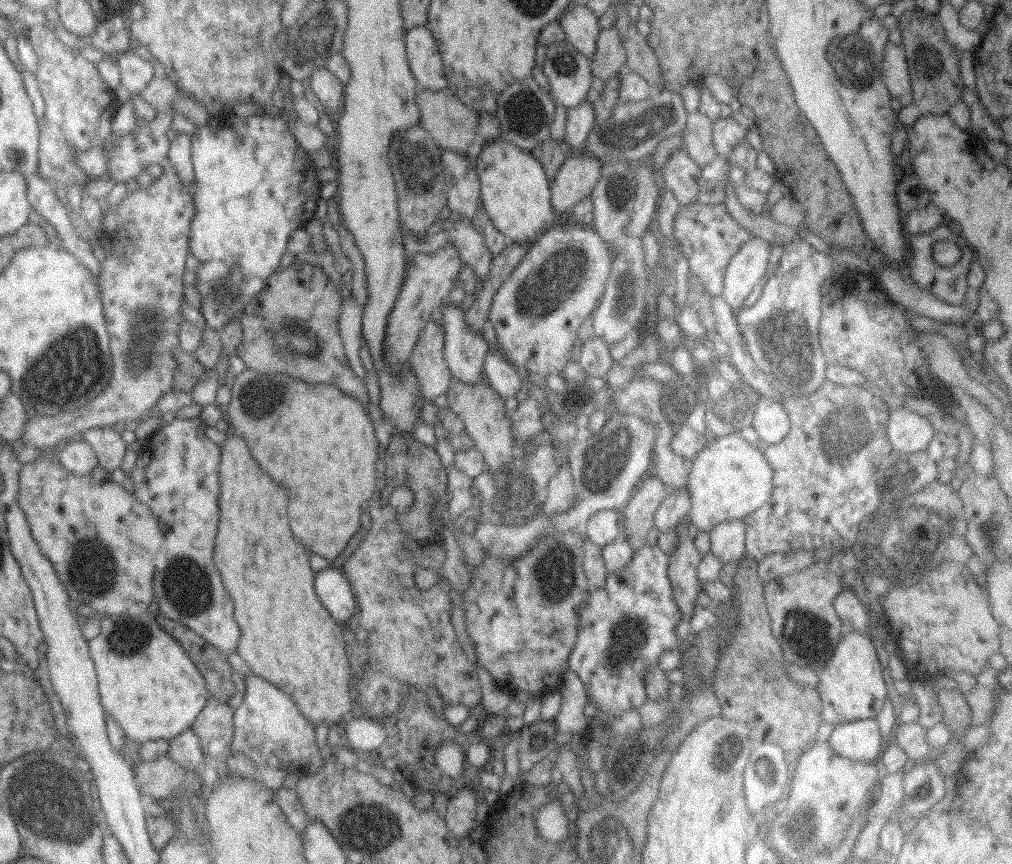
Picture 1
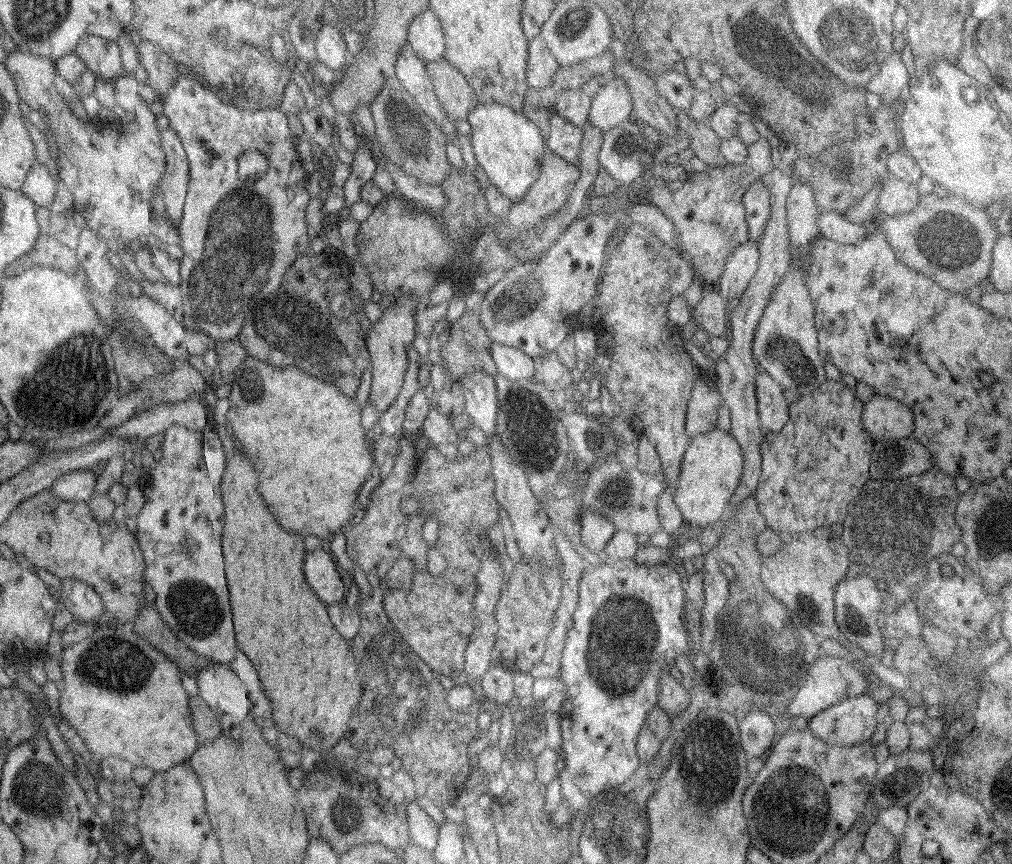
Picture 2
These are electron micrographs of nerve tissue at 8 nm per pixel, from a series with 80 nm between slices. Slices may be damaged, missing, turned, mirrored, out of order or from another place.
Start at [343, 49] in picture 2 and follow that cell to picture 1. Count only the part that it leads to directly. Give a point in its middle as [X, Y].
[325, 84]

